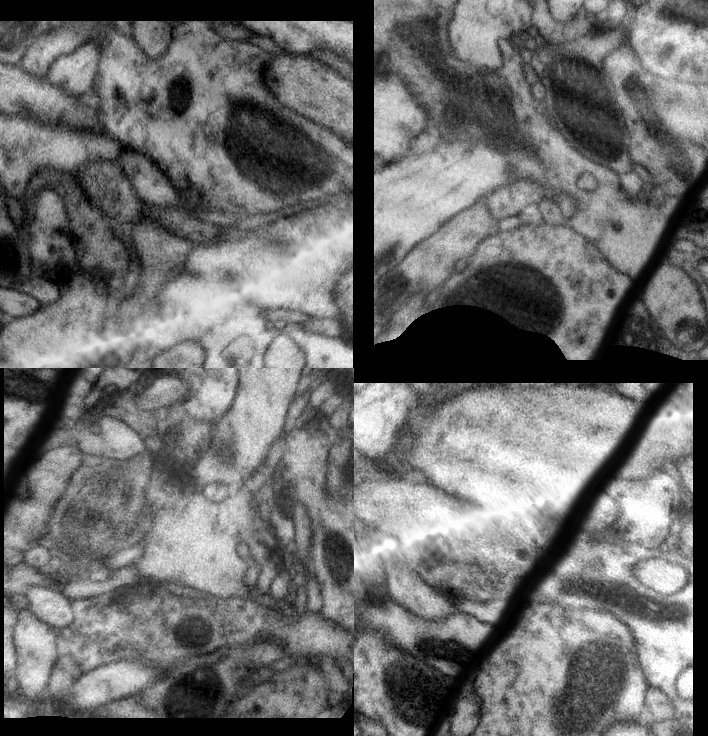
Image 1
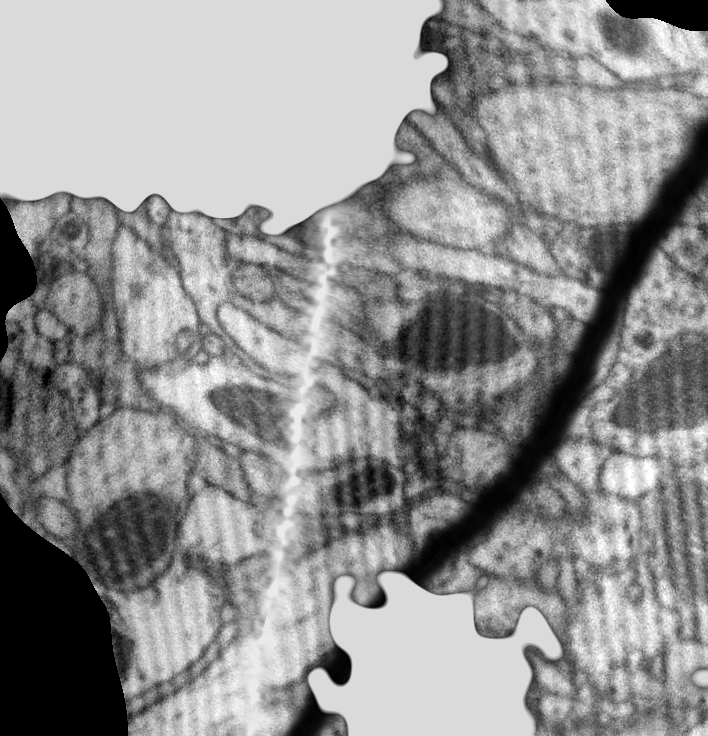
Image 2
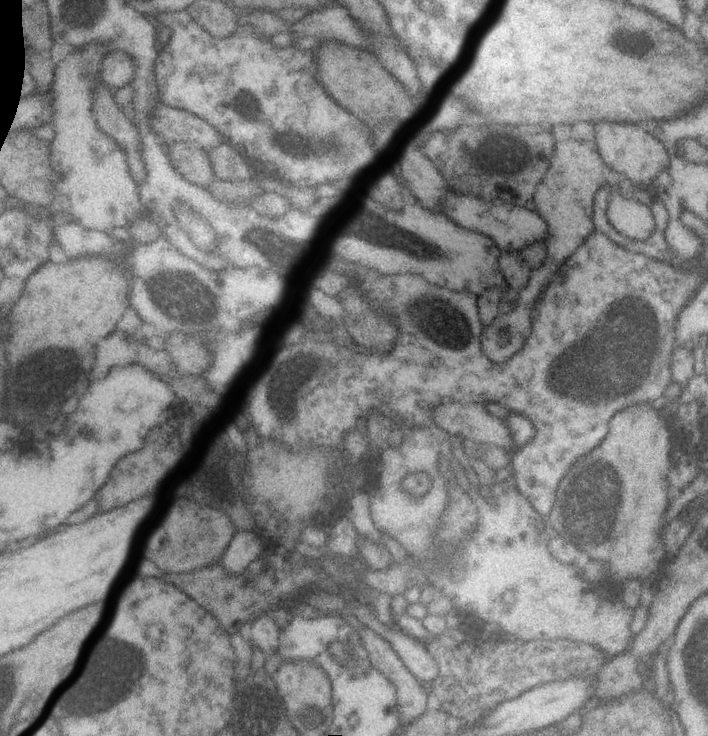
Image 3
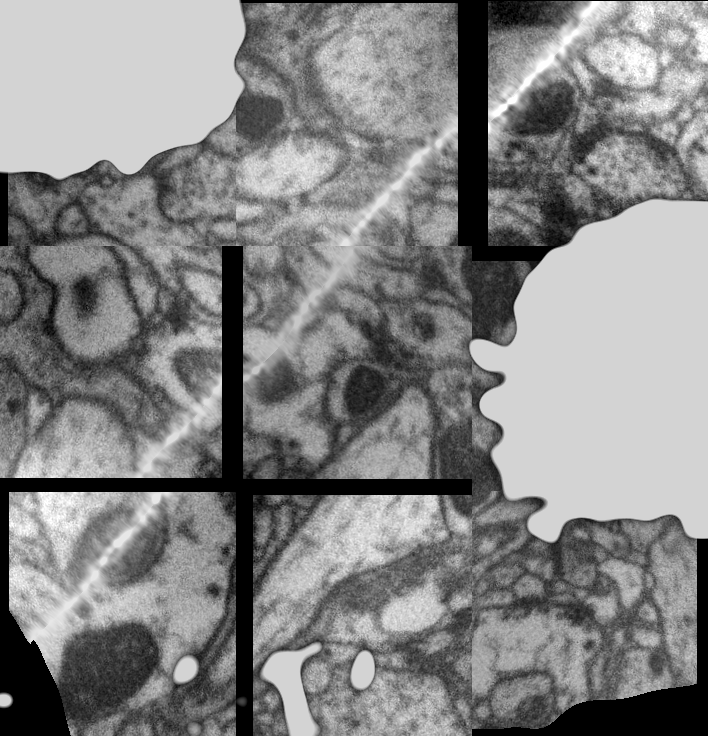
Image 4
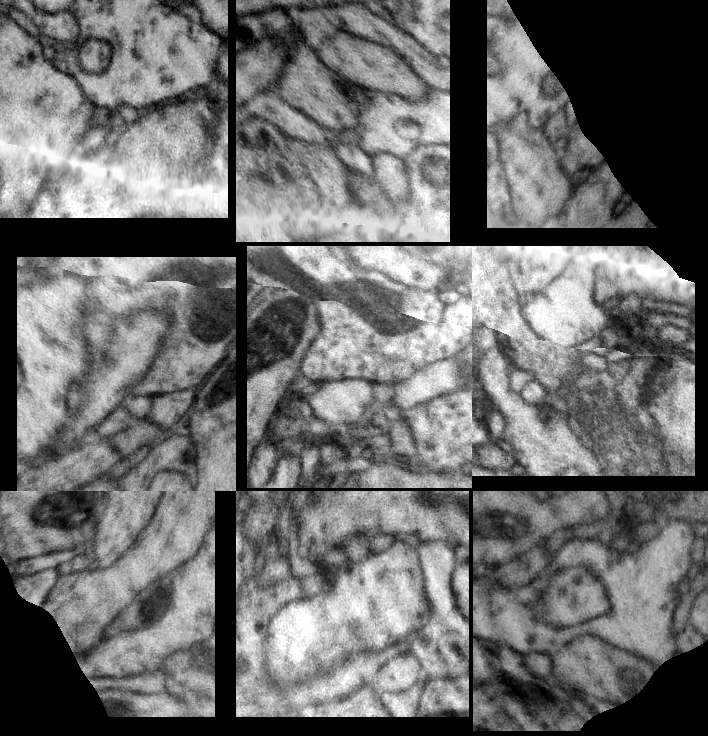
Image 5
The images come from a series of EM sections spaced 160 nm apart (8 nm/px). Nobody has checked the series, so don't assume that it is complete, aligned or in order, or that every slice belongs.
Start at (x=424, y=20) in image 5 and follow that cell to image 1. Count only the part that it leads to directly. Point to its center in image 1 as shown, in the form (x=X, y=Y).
(x=670, y=632)

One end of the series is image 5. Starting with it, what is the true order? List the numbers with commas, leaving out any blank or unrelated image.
5, 1, 3, 2, 4

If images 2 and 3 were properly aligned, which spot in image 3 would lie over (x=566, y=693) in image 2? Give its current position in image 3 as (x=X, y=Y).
(x=435, y=621)

